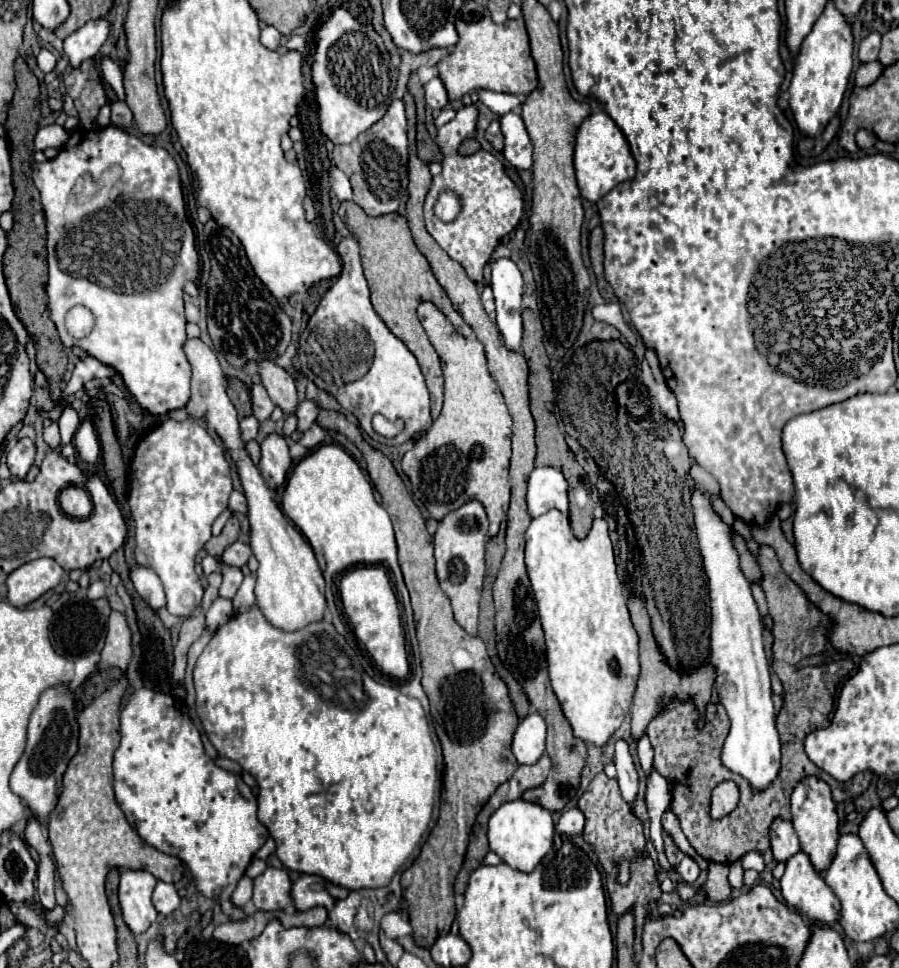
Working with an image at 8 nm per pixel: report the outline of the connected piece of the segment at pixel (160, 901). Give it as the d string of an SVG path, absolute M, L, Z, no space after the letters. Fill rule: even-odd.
M157 882L153 890L153 906L163 916L169 916L171 912L175 912L179 908L179 896L175 886L167 882Z

